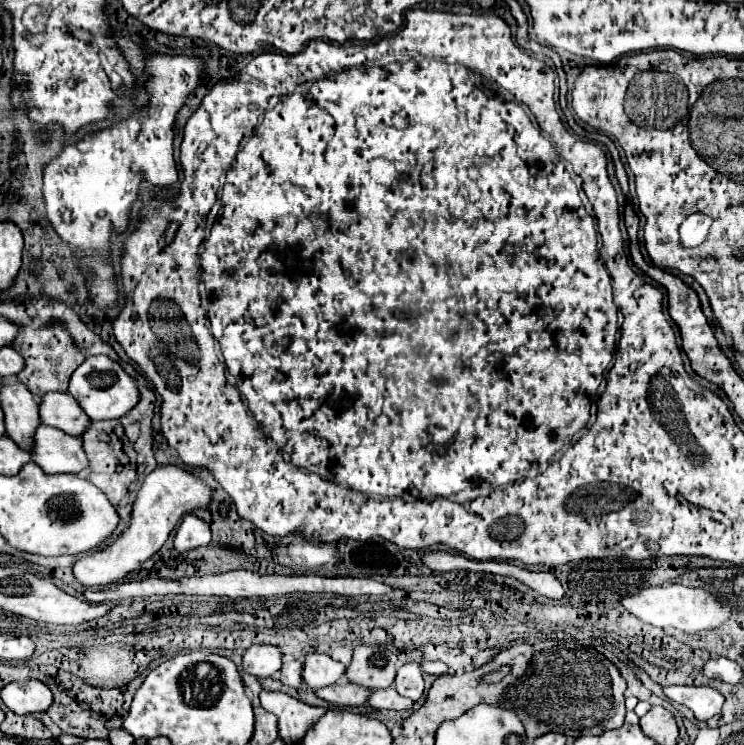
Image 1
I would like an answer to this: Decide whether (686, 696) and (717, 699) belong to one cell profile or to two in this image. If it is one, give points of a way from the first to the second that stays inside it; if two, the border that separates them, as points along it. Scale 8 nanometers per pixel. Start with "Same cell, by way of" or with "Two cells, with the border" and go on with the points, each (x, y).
Same cell, by way of (701, 694)

